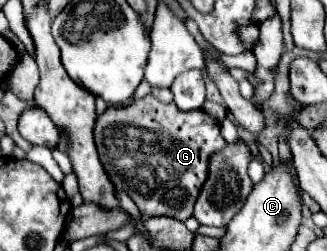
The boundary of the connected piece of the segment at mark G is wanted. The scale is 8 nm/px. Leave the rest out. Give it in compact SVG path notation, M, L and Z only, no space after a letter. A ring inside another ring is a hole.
M152 95L136 99L128 107L108 107L96 121L94 139L110 181L132 197L146 219L168 215L178 221L192 215L196 193L208 173L208 153L226 145L214 117L202 109L180 111L174 103L162 103ZM128 125L146 131L128 131Z

